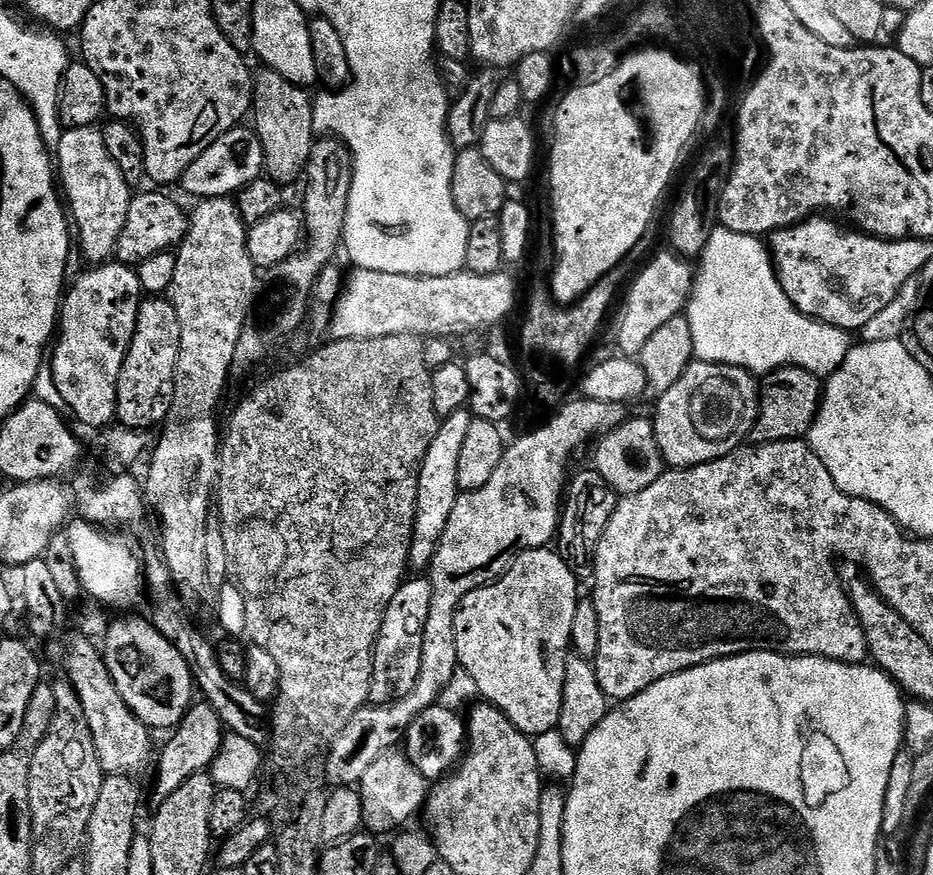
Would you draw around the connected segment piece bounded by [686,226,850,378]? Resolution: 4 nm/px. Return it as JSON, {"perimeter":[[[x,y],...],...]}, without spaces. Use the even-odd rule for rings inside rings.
{"perimeter":[[[717,226],[713,228],[710,234],[710,242],[704,247],[704,251],[698,257],[698,267],[694,272],[694,283],[692,286],[692,295],[686,305],[686,315],[690,322],[690,334],[694,338],[693,357],[697,361],[706,364],[729,364],[732,368],[744,368],[753,374],[767,374],[776,371],[778,368],[794,367],[806,370],[810,374],[827,378],[833,372],[838,371],[842,366],[842,362],[846,358],[850,347],[849,333],[842,328],[836,328],[832,324],[824,324],[821,320],[814,320],[811,316],[802,314],[790,302],[790,298],[786,298],[786,290],[782,290],[780,280],[776,276],[776,265],[772,262],[772,253],[766,247],[765,241],[758,236],[747,236],[746,234],[738,234],[734,230]]]}

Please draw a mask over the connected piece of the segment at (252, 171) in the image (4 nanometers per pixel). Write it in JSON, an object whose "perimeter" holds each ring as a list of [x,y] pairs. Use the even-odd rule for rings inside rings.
{"perimeter":[[[237,126],[231,128],[226,134],[222,134],[211,146],[190,166],[180,177],[179,187],[184,187],[195,198],[218,198],[219,196],[231,197],[240,192],[242,186],[261,179],[264,172],[264,151],[262,142],[258,139],[251,127]]]}

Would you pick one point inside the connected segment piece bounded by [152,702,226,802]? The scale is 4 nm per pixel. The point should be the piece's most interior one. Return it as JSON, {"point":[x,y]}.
{"point":[195,742]}

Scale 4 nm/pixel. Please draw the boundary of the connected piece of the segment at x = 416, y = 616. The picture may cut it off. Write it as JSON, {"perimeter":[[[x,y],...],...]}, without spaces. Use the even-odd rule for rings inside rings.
{"perimeter":[[[405,579],[398,594],[390,598],[390,606],[382,618],[382,630],[372,655],[372,681],[370,682],[369,701],[373,705],[393,704],[398,698],[406,698],[418,683],[418,673],[422,670],[422,638],[426,630],[426,618],[430,614],[432,597],[431,579]]]}

